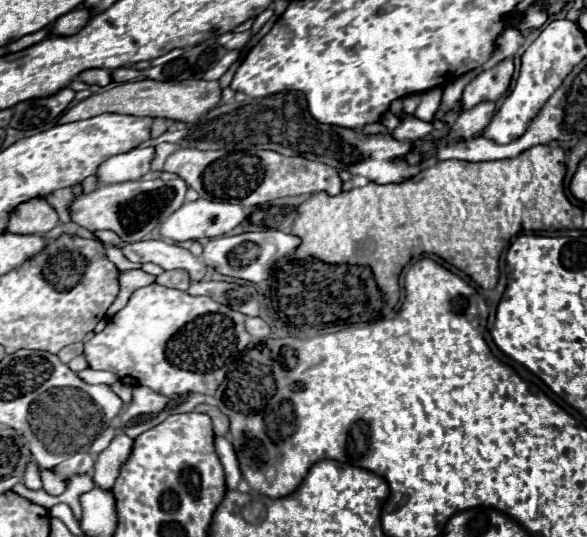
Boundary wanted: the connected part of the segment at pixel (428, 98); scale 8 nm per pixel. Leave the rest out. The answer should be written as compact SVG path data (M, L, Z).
M435 87L435 89L429 89L429 91L421 93L421 103L419 103L417 111L415 111L415 117L421 119L421 121L431 121L435 111L439 109L441 93L443 93L441 87Z

